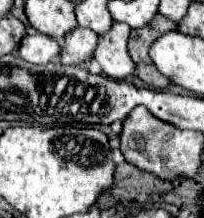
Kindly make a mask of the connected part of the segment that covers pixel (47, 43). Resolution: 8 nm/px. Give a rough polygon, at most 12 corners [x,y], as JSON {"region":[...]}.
{"region":[[29,28],[17,56],[49,64],[61,56],[57,40]]}

